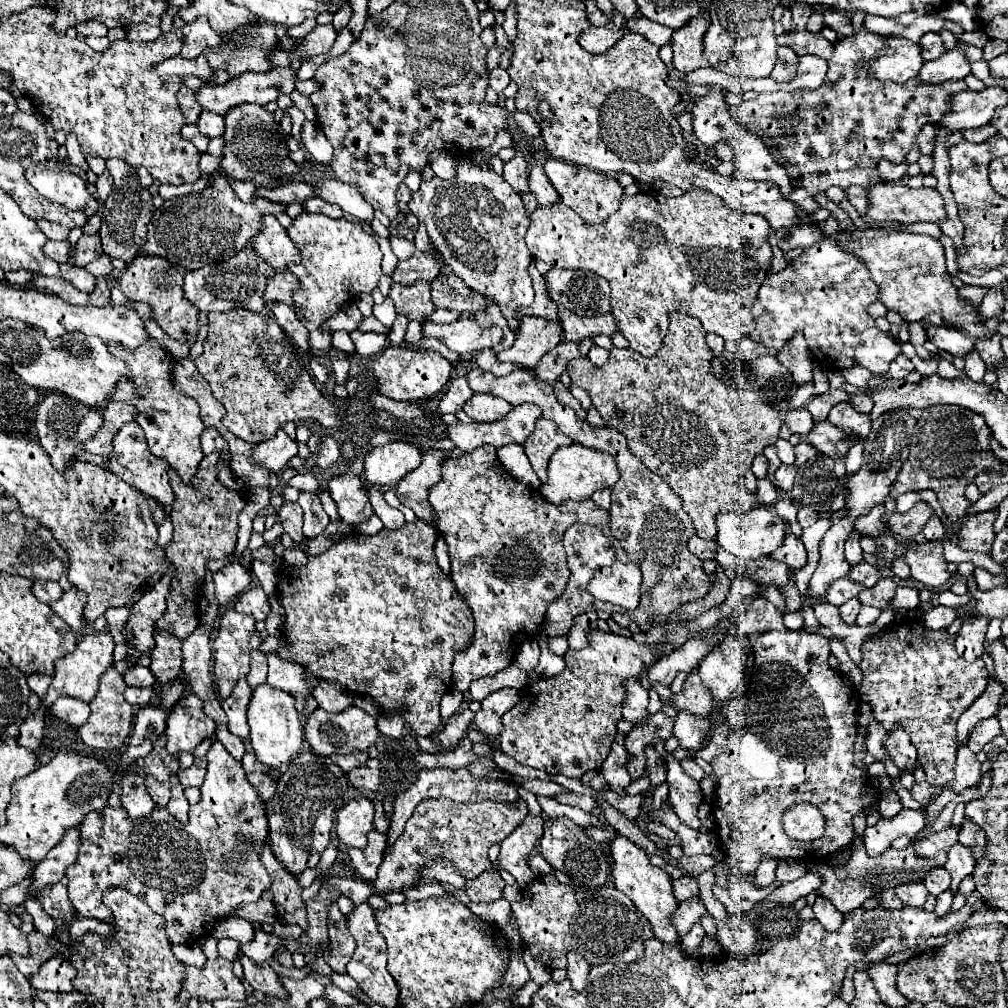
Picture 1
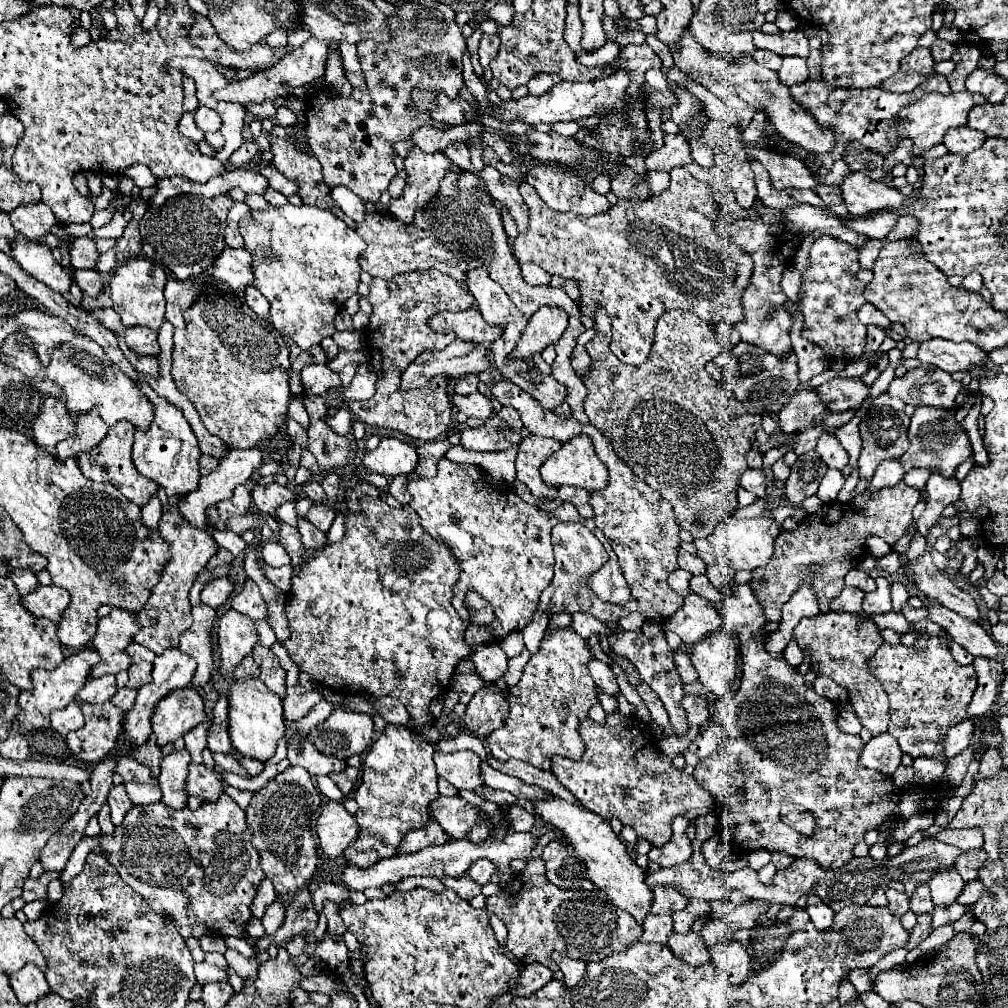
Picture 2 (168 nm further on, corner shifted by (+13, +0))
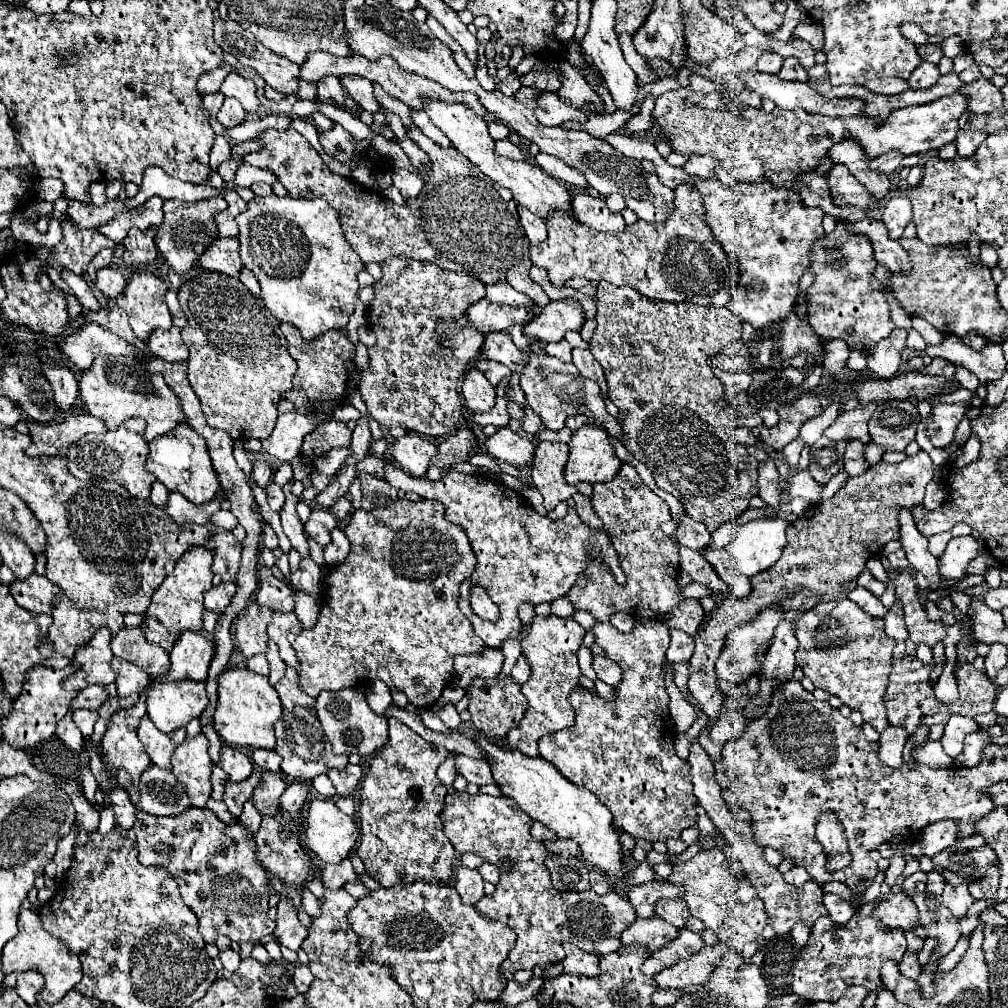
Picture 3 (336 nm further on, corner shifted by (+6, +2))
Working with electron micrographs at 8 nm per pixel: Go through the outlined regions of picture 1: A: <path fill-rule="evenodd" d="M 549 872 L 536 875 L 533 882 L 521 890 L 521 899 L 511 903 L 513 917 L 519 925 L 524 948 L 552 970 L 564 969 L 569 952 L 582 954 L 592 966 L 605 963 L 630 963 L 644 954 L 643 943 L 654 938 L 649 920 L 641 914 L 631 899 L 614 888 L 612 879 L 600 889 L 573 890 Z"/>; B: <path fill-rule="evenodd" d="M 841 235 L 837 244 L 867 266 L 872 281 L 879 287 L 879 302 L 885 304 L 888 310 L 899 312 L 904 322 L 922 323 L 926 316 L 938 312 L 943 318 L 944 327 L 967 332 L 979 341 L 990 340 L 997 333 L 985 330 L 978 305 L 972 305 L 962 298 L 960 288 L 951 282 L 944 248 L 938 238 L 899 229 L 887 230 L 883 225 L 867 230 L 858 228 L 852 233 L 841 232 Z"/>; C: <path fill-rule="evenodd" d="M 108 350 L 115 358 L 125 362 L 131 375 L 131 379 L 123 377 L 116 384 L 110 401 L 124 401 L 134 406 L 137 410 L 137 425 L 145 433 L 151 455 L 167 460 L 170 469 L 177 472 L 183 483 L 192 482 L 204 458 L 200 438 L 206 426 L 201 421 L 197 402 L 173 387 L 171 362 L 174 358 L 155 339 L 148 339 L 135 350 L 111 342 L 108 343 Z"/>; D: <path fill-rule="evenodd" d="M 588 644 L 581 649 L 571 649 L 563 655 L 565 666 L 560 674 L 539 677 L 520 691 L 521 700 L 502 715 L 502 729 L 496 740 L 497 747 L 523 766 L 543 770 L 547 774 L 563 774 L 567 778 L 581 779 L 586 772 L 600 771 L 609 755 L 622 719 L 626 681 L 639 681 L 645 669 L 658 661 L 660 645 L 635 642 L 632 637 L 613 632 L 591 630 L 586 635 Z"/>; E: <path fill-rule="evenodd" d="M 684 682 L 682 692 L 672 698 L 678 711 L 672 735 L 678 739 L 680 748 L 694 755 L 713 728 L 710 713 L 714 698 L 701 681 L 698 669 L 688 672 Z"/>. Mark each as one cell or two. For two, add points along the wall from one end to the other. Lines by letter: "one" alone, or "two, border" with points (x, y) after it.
A: one
B: one
C: one
D: one
E: two, border (678, 712), (684, 709), (698, 716), (709, 715)

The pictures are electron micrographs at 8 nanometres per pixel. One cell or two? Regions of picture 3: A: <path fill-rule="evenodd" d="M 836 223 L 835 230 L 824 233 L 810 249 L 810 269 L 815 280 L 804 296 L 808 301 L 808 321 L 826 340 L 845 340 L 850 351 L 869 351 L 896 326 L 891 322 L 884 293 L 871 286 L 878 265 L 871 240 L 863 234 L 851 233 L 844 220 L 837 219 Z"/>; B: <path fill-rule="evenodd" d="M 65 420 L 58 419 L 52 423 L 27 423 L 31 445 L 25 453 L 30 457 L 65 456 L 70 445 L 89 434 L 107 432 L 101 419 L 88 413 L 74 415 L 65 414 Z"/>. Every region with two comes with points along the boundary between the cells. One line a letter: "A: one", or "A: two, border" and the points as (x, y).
A: one
B: one

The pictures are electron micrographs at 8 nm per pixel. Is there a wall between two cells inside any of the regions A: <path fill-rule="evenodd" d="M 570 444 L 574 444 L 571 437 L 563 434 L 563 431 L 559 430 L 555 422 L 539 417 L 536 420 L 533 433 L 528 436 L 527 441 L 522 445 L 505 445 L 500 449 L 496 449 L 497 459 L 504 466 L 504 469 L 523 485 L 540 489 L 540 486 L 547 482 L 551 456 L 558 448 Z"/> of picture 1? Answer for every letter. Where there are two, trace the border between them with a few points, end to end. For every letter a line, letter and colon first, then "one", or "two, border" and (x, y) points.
A: two, border (522, 445), (528, 462), (542, 483)

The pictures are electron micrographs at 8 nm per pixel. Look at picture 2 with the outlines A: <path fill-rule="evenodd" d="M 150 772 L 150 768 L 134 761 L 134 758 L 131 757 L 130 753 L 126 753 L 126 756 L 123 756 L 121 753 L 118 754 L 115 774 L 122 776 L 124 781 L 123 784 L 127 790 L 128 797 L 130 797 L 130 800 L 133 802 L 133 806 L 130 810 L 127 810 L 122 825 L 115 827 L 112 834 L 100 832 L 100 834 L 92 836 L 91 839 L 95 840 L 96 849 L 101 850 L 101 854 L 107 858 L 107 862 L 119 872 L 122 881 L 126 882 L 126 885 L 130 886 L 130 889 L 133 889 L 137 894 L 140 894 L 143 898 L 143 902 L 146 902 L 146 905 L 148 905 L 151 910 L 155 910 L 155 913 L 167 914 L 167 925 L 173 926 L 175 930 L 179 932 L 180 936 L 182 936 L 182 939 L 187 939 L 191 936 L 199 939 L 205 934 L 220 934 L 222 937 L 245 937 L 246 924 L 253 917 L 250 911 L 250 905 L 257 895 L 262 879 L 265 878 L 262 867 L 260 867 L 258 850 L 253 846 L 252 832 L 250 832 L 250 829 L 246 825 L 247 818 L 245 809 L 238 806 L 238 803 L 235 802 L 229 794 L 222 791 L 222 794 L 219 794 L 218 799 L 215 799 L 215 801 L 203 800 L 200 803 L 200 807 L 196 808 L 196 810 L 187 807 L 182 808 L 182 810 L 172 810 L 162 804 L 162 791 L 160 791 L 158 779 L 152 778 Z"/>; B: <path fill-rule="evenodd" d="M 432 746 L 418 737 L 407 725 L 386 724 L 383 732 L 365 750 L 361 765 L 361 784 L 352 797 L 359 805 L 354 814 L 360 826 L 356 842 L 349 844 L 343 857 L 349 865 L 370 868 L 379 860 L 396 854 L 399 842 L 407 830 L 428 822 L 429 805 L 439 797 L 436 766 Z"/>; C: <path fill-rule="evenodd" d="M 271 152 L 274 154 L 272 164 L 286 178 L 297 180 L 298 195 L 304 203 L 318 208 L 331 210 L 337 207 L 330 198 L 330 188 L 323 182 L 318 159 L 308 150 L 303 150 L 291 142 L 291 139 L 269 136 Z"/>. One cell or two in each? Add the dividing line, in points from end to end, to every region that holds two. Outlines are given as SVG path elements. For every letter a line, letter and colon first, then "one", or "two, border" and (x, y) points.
A: two, border (160, 802), (146, 804), (133, 805)
B: one
C: one

